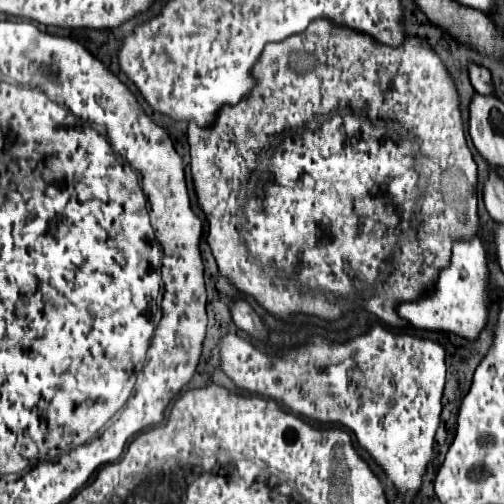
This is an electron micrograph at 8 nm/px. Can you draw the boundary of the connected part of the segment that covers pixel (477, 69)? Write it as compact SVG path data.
M471 63L469 65L469 79L471 79L471 85L475 87L475 91L493 93L493 89L491 89L491 73L485 67L481 67L477 63Z

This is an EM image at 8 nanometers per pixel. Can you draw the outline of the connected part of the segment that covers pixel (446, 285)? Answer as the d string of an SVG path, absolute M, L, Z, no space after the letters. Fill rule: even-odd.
M477 237L455 239L451 261L437 275L437 281L415 301L405 301L395 307L395 313L411 327L429 331L449 331L467 339L477 339L487 323L487 259L485 249Z

